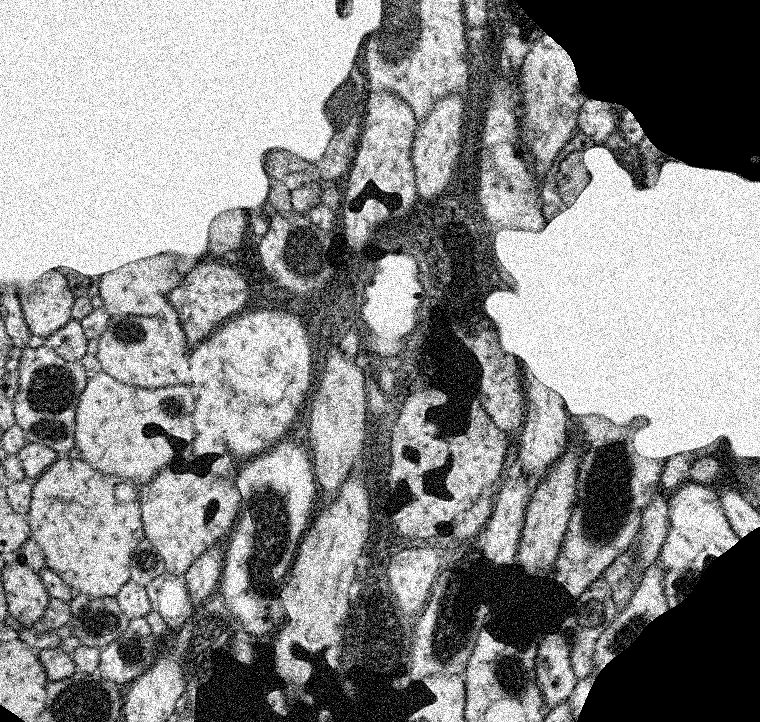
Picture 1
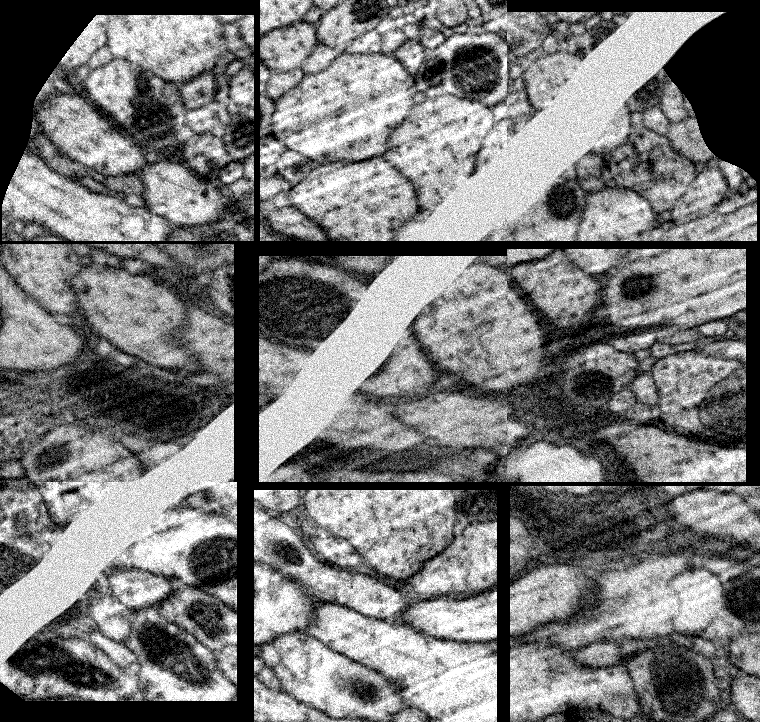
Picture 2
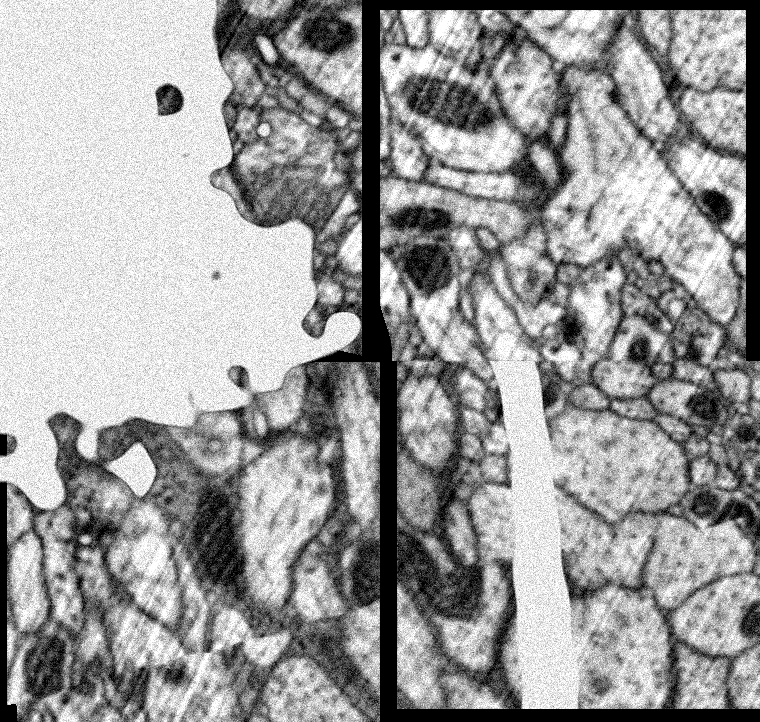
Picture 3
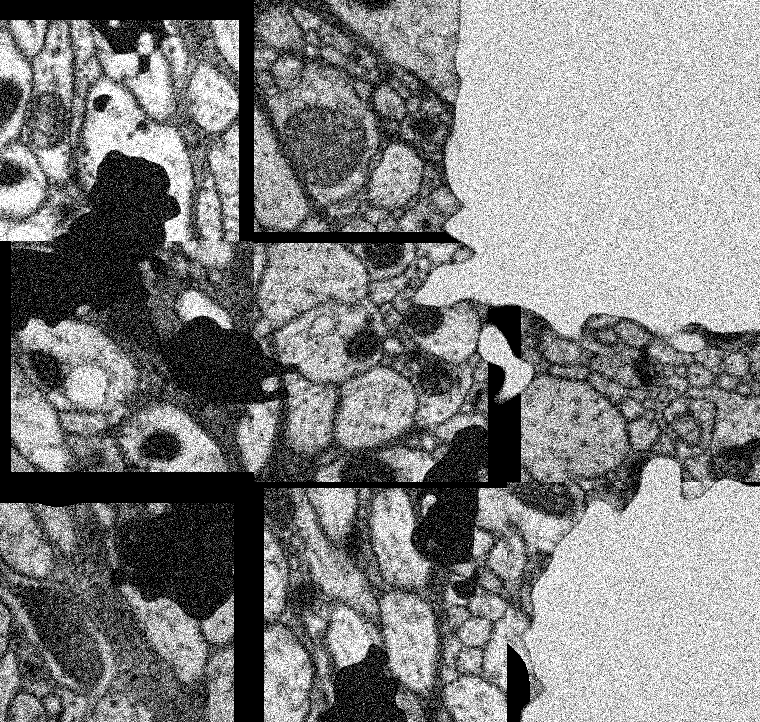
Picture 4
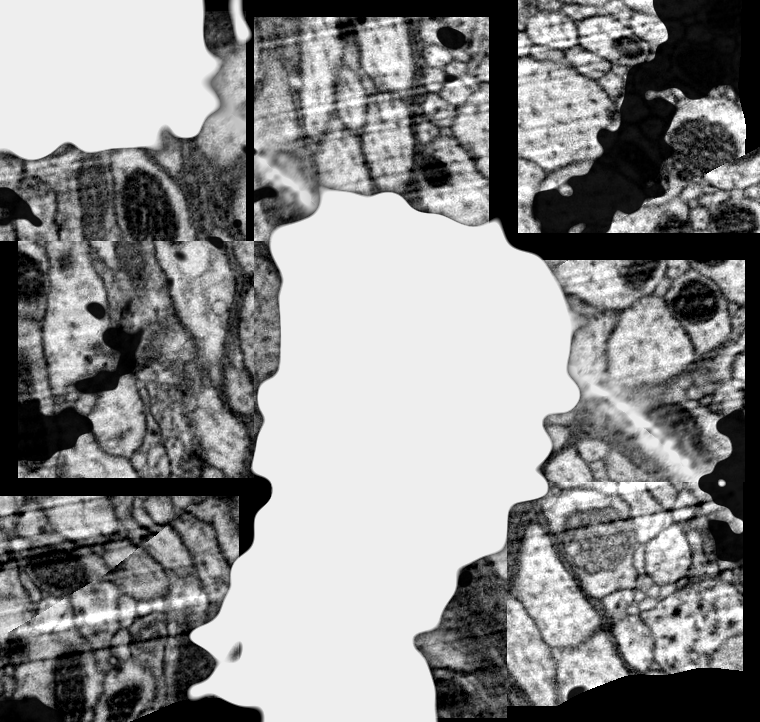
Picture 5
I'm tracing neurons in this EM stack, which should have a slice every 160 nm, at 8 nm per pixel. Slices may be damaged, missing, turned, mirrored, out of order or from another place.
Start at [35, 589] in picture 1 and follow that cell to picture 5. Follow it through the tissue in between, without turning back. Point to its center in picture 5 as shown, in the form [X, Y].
[552, 29]

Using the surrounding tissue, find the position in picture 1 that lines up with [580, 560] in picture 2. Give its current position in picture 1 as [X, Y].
[482, 271]

